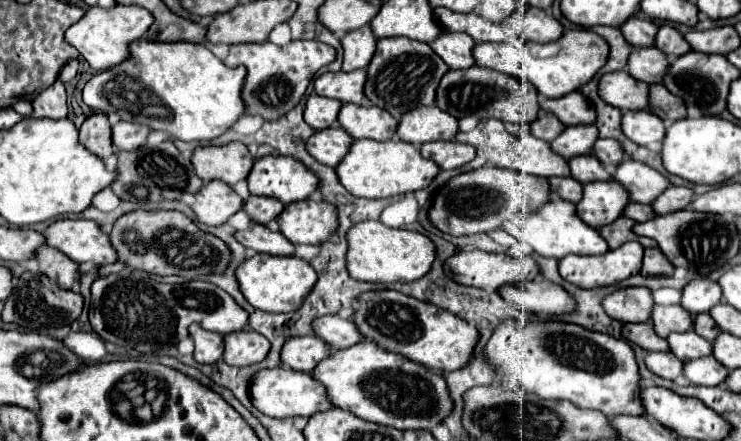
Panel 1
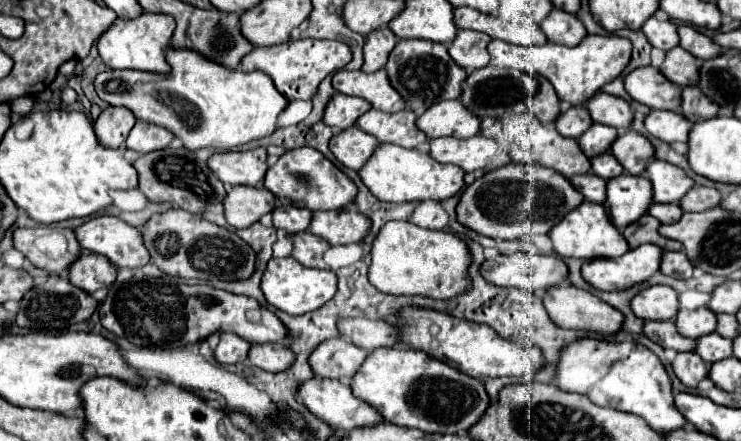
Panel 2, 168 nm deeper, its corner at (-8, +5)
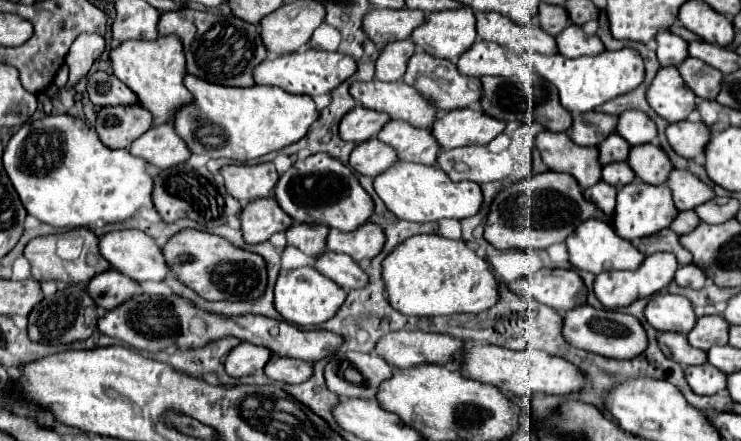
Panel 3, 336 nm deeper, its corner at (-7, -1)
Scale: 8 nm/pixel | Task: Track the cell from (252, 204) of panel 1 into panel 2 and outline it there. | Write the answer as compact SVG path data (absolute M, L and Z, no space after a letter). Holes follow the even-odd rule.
M279 204L273 210L273 226L277 230L285 230L287 234L299 234L305 232L311 224L313 212L307 208L295 208L295 206L283 206Z

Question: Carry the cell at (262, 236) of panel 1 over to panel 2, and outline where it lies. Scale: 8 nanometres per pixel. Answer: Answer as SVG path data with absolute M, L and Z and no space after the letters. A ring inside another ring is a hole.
M301 232L301 234L293 234L293 258L297 262L301 262L303 266L309 268L323 268L329 270L329 266L323 260L323 252L329 250L329 242L321 240L319 236L311 234L311 232Z

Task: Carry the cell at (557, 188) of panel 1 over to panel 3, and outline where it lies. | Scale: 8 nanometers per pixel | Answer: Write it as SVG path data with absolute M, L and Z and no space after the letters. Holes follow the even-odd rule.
M600 180L594 186L584 188L584 198L596 204L606 214L606 218L610 218L610 214L614 212L614 204L616 204L616 188Z

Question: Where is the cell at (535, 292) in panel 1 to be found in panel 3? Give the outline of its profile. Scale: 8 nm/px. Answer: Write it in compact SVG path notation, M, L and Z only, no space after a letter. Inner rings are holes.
M588 304L576 306L564 314L564 328L562 328L564 340L572 344L574 348L584 348L588 352L600 354L600 356L610 356L610 358L634 358L636 354L644 352L646 342L646 332L642 324L630 316L622 314L618 310L596 310Z

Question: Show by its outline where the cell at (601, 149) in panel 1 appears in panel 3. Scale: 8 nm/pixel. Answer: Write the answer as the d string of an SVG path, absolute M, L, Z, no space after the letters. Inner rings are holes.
M650 142L630 146L626 162L634 170L634 174L646 184L664 184L672 170L672 162L664 154L664 150Z

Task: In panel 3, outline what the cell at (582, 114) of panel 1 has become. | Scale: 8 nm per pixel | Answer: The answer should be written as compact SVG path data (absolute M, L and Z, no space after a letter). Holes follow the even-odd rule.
M624 110L618 114L616 134L620 134L628 144L644 144L656 138L656 124L640 110Z

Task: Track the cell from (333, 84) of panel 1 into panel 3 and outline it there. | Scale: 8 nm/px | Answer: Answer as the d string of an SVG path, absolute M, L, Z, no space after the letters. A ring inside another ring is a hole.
M352 82L350 84L350 96L372 110L384 112L390 118L404 120L412 126L430 128L436 120L436 110L432 110L432 104L426 102L412 86L404 82Z

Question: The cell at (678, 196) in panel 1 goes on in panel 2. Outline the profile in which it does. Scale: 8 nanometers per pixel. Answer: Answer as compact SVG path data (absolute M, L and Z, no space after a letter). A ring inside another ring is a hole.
M695 186L691 188L683 198L681 198L681 208L685 212L705 212L709 208L719 206L721 194L715 188L705 188L705 186Z

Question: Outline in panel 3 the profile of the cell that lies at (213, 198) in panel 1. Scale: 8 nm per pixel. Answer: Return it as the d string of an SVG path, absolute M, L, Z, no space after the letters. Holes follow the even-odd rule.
M256 198L248 202L240 212L242 236L248 244L266 242L274 232L284 232L294 220L270 198Z

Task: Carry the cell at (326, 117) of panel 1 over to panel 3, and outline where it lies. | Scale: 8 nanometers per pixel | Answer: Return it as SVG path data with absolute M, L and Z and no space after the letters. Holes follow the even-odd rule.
M358 104L352 110L348 110L344 118L340 120L340 138L344 138L346 142L360 144L376 136L388 120L390 120L388 114L376 112L376 110L370 110Z

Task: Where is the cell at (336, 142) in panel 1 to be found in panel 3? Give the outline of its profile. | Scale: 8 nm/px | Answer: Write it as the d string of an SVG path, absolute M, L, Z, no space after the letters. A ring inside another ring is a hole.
M370 138L370 140L354 146L354 150L350 152L348 164L358 174L374 178L380 172L388 170L396 160L398 160L396 152L388 144L382 144L378 138Z

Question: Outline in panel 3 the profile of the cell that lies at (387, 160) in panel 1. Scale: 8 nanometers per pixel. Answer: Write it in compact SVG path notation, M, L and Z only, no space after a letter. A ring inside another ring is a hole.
M402 160L374 178L374 190L394 216L410 222L436 222L442 218L462 220L476 214L482 204L482 190L476 182L452 182L438 166Z

